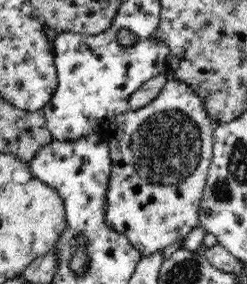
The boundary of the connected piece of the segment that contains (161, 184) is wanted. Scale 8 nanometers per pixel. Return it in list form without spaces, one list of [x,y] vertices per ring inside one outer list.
[[[176,79],[175,81],[166,81],[158,96],[154,98],[149,104],[138,108],[136,110],[128,108],[122,111],[113,121],[108,121],[104,133],[108,138],[111,156],[111,169],[108,179],[105,199],[105,209],[103,210],[103,222],[107,228],[115,230],[118,234],[127,236],[130,244],[141,252],[142,256],[148,256],[150,253],[156,251],[163,251],[166,246],[182,240],[183,238],[198,224],[199,202],[203,195],[203,188],[207,181],[207,172],[211,163],[214,146],[214,130],[215,124],[208,115],[208,109],[204,105],[204,99],[192,89],[192,85]]]

